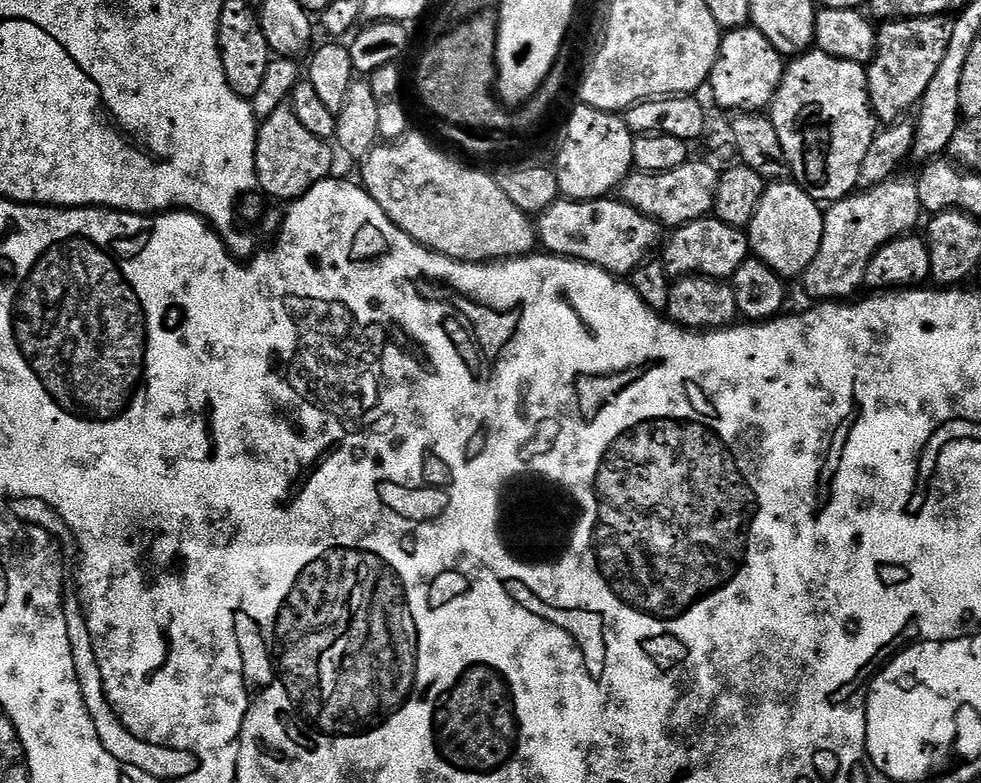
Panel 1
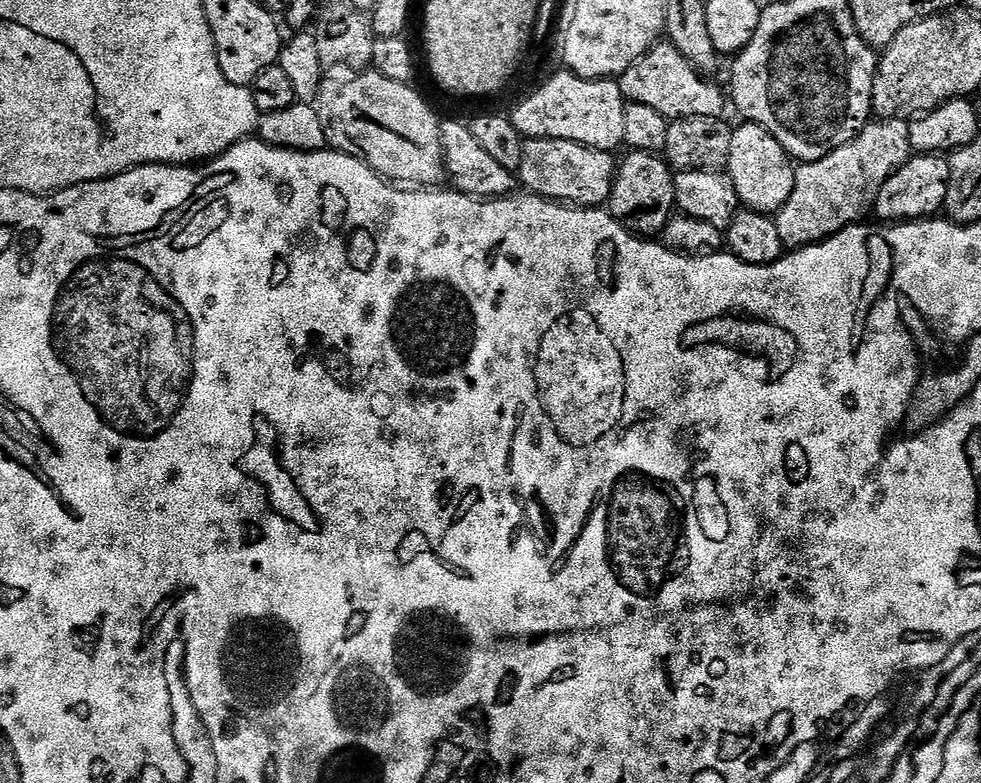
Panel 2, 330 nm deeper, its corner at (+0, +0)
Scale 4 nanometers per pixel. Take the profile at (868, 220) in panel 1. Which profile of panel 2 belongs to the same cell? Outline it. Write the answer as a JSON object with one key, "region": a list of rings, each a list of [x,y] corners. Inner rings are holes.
{"region":[[[904,118],[873,119],[854,139],[846,142],[846,146],[826,154],[826,158],[809,160],[796,168],[794,194],[790,194],[786,206],[782,206],[774,216],[785,249],[795,250],[804,248],[808,244],[818,244],[838,234],[843,228],[849,228],[851,224],[861,223],[865,219],[863,216],[873,211],[883,184],[913,155],[908,125],[909,121]]]}

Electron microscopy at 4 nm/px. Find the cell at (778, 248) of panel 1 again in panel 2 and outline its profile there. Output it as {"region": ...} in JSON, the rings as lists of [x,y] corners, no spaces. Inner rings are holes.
{"region":[[[747,122],[741,125],[732,134],[727,174],[734,182],[734,190],[738,190],[738,198],[744,208],[775,214],[782,206],[786,206],[790,194],[794,194],[794,161],[780,145],[778,138],[774,138],[762,126]]]}

